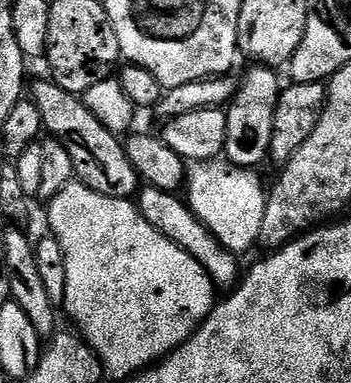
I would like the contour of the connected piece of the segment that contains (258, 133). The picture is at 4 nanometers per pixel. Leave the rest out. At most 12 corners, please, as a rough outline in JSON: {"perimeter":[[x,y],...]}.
{"perimeter":[[269,67],[239,81],[224,156],[240,169],[270,160],[283,81]]}

